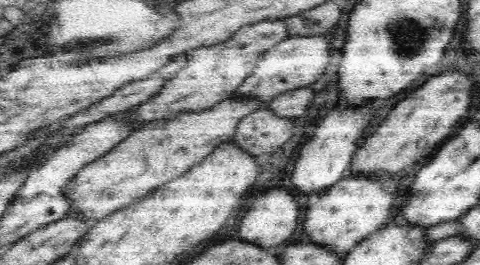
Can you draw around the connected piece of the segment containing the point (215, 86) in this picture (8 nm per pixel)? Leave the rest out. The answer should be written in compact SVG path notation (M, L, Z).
M270 19L243 26L228 40L186 52L184 66L162 86L158 94L126 111L130 123L138 128L178 113L198 112L228 100L234 90L250 76L261 55L288 37L284 19Z

